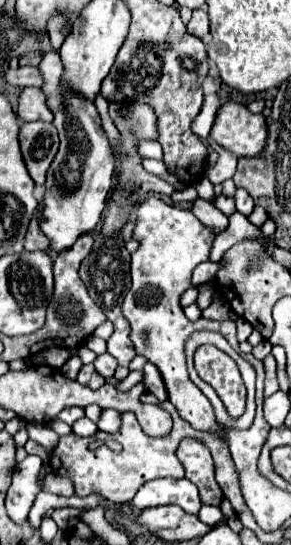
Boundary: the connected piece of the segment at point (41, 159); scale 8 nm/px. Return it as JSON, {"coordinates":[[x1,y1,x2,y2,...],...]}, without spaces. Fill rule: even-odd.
{"coordinates":[[43,121,21,123,19,143,31,179,37,185,43,185,47,169,51,167,53,157,57,155,59,149,57,129,53,127,53,123,43,123]]}

